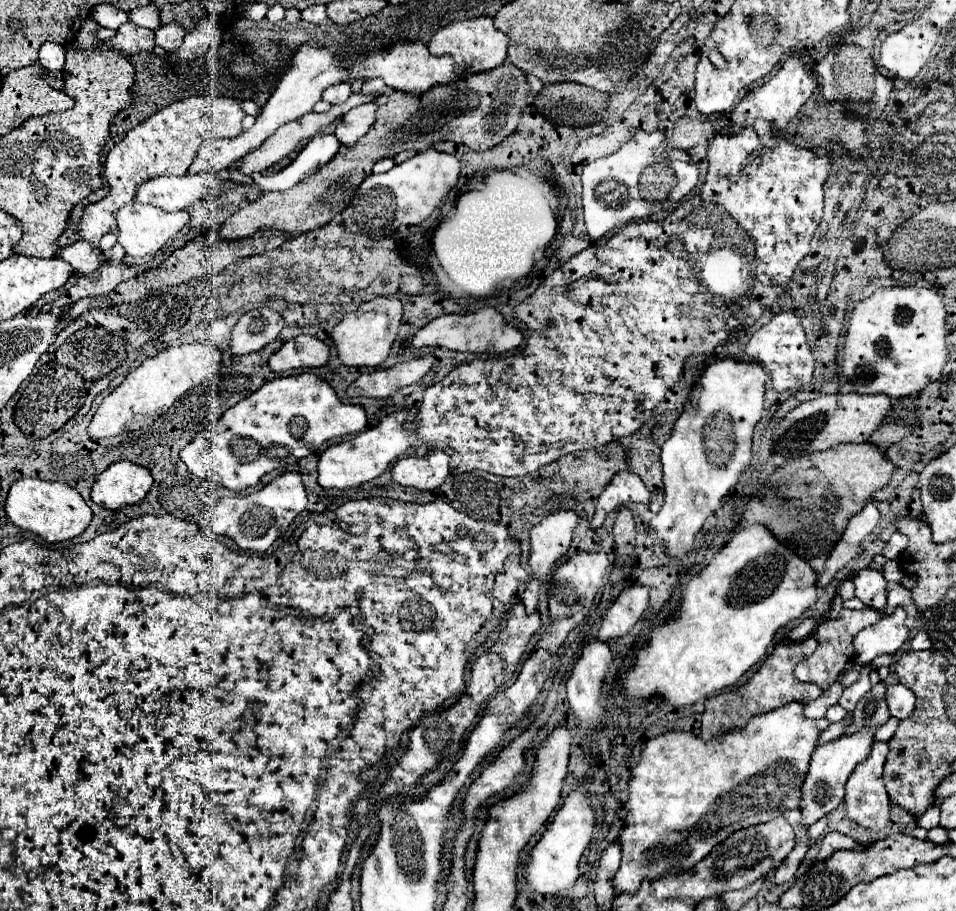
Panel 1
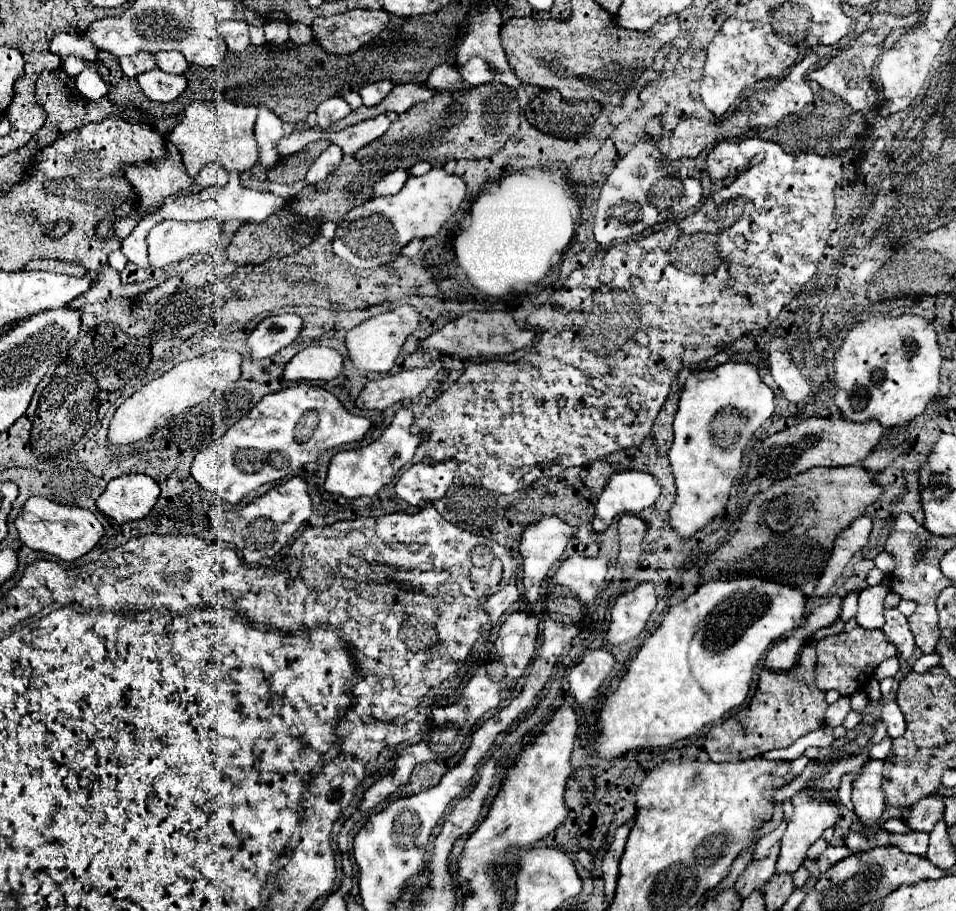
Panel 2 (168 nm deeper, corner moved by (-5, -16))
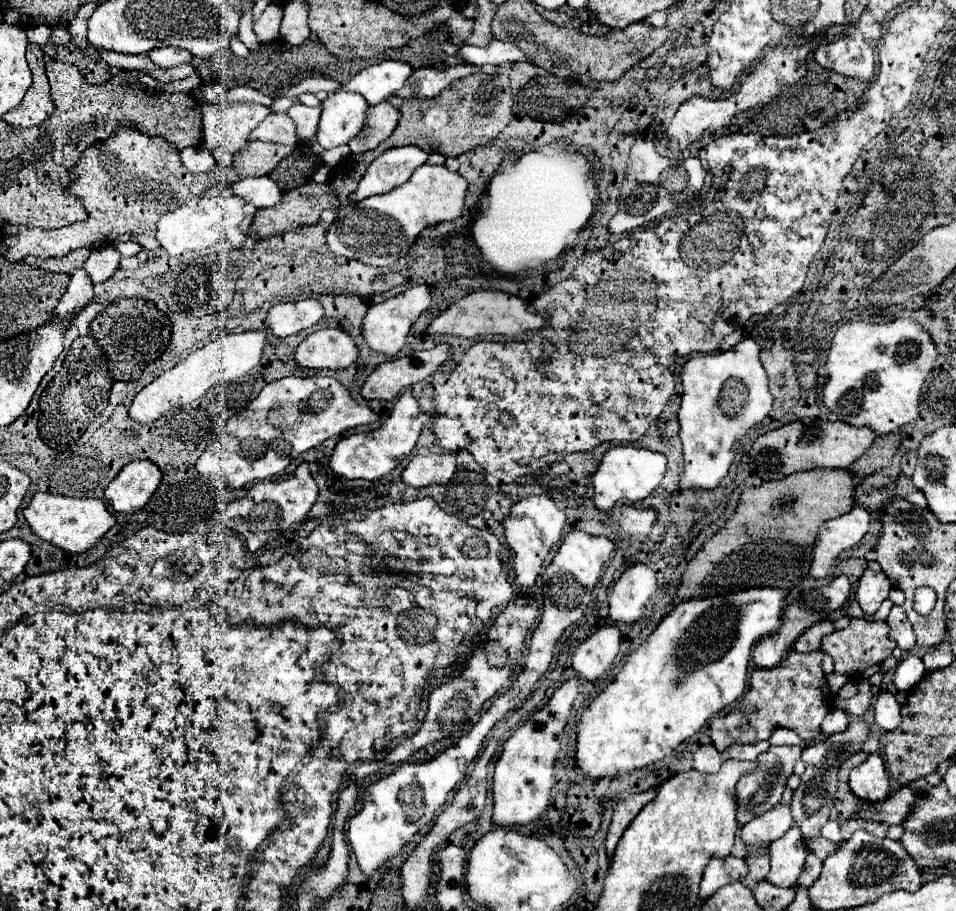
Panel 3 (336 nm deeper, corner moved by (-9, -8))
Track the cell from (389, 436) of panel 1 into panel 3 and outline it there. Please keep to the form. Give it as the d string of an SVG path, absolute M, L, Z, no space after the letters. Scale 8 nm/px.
M405 390L399 400L395 402L395 408L391 412L391 416L383 422L381 428L373 430L373 432L365 432L365 434L351 434L347 438L343 438L335 450L333 456L329 460L331 470L337 476L343 476L347 480L379 480L383 476L387 476L401 460L405 460L411 450L415 448L415 442L421 434L421 428L425 422L429 422L431 416L423 414L419 410L419 402L413 398L411 390Z

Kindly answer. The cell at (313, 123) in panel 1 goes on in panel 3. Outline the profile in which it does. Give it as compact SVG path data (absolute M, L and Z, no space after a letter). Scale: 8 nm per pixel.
M457 64L457 66L443 66L443 68L419 68L413 70L411 76L405 80L405 86L397 92L399 98L433 98L443 88L447 88L453 80L463 76L475 74L477 68L471 64Z

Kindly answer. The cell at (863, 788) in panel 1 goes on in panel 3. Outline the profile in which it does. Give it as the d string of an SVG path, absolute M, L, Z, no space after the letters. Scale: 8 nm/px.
M869 754L869 758L851 770L849 774L851 792L867 802L881 802L889 796L889 774L885 760L879 754Z

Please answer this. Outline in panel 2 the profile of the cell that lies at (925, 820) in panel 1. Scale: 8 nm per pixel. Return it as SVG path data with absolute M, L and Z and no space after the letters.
M887 818L883 822L883 828L889 832L889 834L903 834L903 832L909 832L909 828L905 826L903 820L897 820L897 818Z

